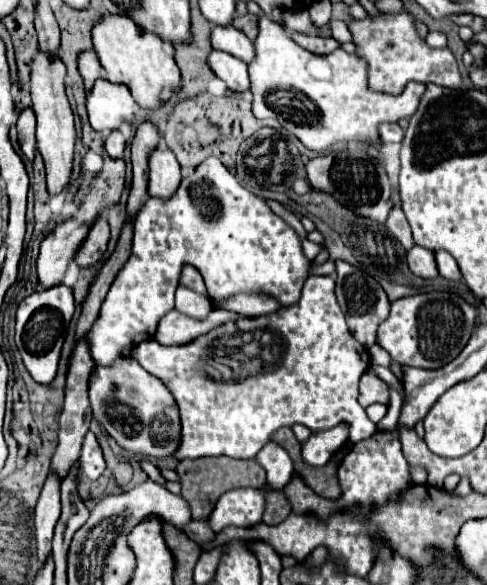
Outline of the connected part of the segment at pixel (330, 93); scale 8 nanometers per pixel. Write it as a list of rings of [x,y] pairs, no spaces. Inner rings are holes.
[[[269,17],[259,19],[259,35],[255,39],[255,59],[249,63],[249,79],[253,93],[253,115],[257,119],[277,119],[287,131],[291,131],[307,149],[325,151],[337,141],[361,141],[365,145],[379,143],[379,123],[383,121],[399,121],[403,117],[411,117],[419,107],[419,99],[425,93],[423,83],[411,81],[403,95],[385,95],[375,93],[367,87],[367,63],[357,55],[345,53],[343,49],[335,49],[329,55],[315,55],[299,47],[291,41],[285,29],[271,21]],[[305,99],[311,103],[311,111],[305,111]]]

